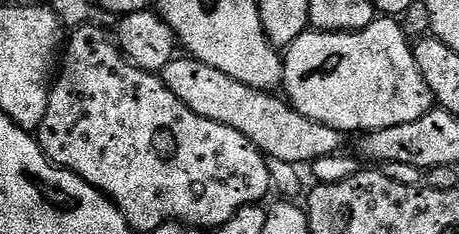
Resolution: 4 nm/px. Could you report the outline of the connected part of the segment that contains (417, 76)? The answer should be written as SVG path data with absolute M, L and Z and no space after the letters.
M377 18L369 26L356 32L320 32L308 30L300 34L283 56L282 95L292 108L321 122L333 126L333 130L350 134L380 132L389 126L405 126L405 122L417 122L433 107L433 97L421 70L415 61L412 41L407 41L398 19Z

